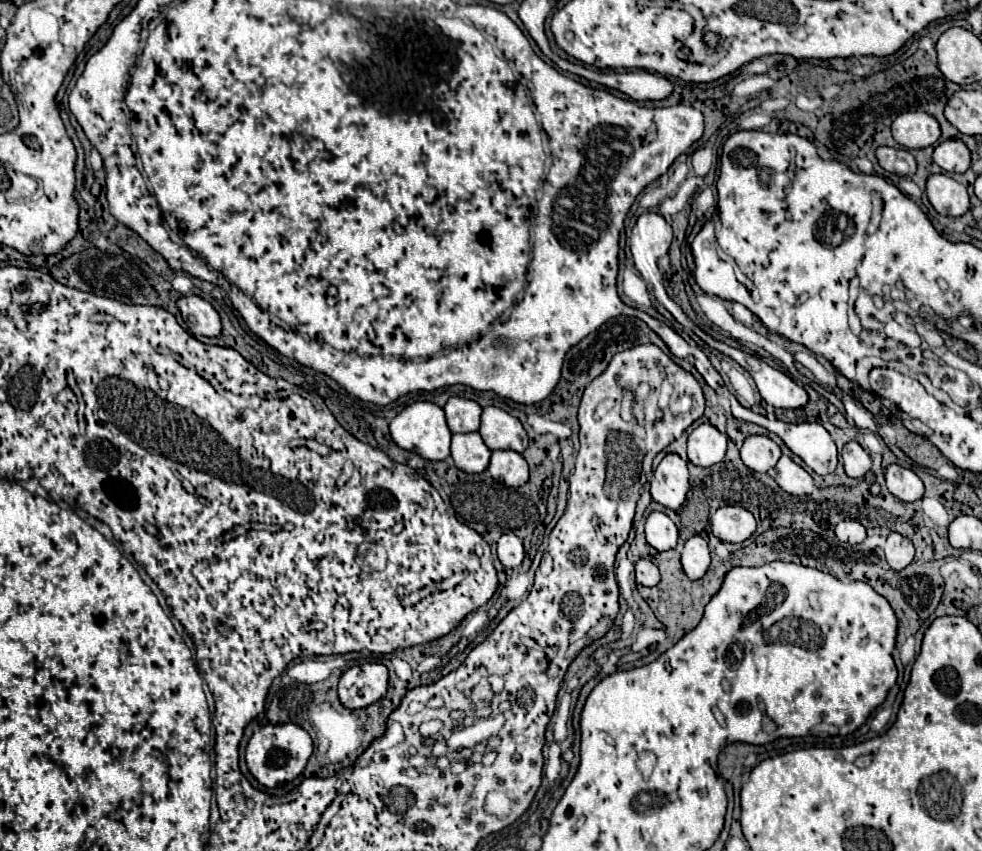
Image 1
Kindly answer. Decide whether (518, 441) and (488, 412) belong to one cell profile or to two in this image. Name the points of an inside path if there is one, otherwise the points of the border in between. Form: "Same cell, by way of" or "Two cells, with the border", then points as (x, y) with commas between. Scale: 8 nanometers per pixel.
Same cell, by way of (509, 422)

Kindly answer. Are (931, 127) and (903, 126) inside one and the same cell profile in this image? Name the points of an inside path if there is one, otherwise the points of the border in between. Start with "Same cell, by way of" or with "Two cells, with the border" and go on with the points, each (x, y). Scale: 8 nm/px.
Same cell, by way of (930, 121), (904, 125)

